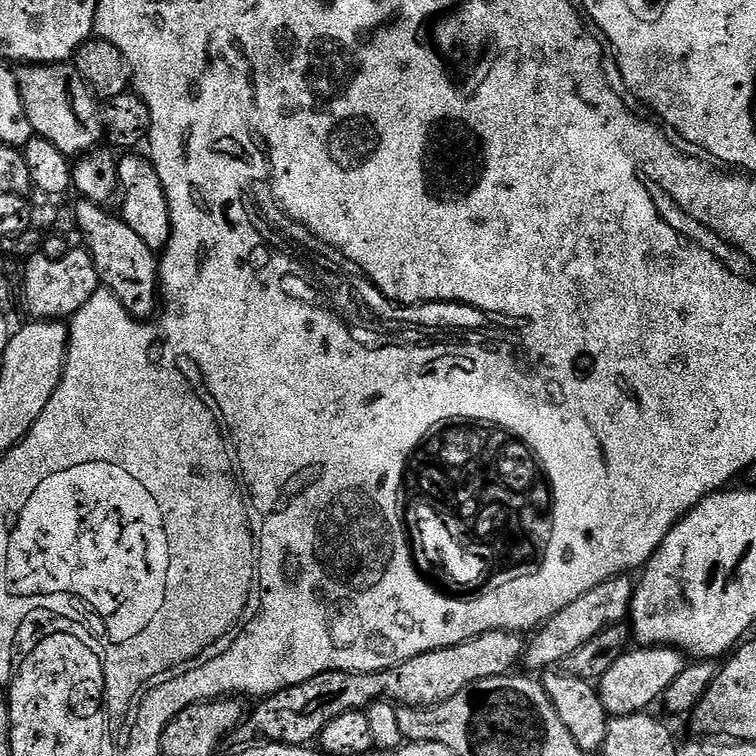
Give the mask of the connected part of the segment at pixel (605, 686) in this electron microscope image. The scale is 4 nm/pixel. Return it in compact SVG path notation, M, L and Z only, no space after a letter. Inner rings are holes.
M636 646L625 652L598 682L598 691L602 698L602 706L609 717L633 716L635 712L648 712L651 704L663 697L666 686L682 674L686 666L685 653L663 646Z

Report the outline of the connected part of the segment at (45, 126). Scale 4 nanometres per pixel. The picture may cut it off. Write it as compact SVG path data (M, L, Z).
M71 63L25 64L15 69L14 75L26 118L30 118L35 135L54 142L69 158L79 158L99 145L96 143L102 140L104 128L97 97Z

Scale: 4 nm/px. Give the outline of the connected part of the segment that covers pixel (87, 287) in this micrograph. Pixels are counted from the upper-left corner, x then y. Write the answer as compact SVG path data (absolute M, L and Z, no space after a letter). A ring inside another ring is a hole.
M83 246L73 247L62 258L51 260L43 254L33 254L23 261L24 264L24 308L29 312L33 321L55 320L67 321L94 294L101 291L100 275L94 266L94 260L90 258L87 248Z

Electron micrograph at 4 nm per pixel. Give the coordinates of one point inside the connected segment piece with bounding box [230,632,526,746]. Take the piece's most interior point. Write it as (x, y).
(296, 715)

